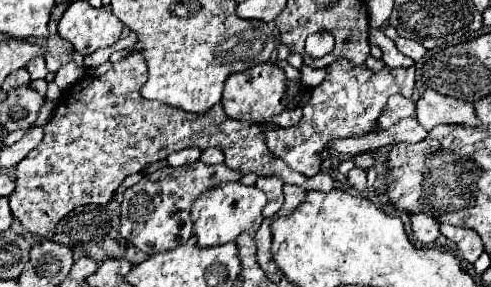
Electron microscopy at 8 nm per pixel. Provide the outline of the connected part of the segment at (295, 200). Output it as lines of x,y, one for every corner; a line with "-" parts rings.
283,184
283,194
285,194
285,204
279,210
279,214
289,216
293,214
293,210
297,210
297,206
301,206
301,202
305,200
305,190
293,184

